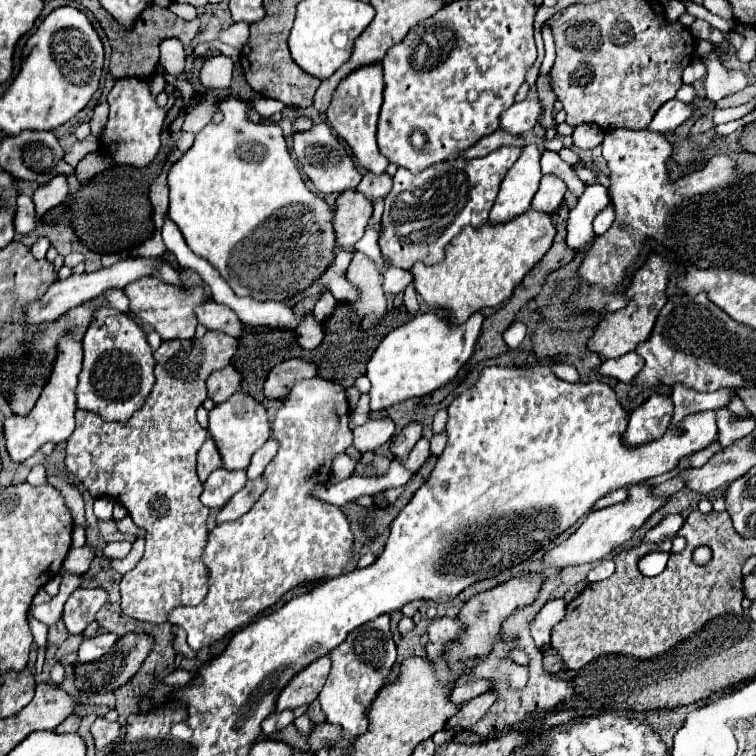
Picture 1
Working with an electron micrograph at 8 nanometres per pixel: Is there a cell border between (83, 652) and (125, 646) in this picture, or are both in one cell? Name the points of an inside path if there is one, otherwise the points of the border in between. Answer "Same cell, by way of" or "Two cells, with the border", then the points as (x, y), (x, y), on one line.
Two cells, with the border (78, 663), (92, 663), (92, 661), (97, 661), (100, 657), (107, 655), (114, 646), (114, 643), (119, 639), (119, 636)

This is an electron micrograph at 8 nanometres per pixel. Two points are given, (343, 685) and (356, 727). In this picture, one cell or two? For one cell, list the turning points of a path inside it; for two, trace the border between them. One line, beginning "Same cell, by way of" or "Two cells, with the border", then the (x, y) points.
Same cell, by way of (349, 712)

